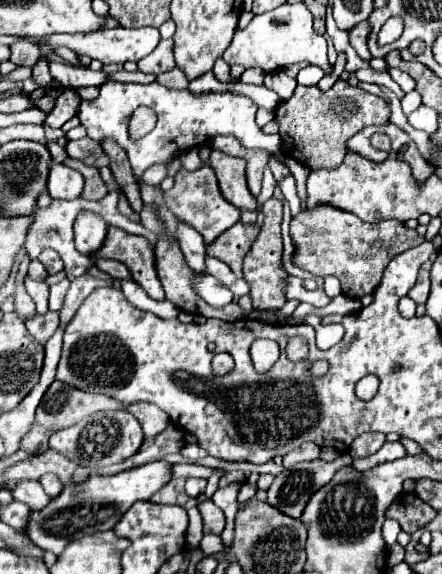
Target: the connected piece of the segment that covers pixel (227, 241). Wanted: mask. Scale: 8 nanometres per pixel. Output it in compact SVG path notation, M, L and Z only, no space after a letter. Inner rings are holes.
M237 222L235 226L225 230L221 236L217 236L207 246L207 254L219 258L221 262L225 262L237 278L243 278L243 272L241 272L243 258L249 252L251 244L255 242L257 234L259 234L259 228L255 224L245 226L245 224Z

